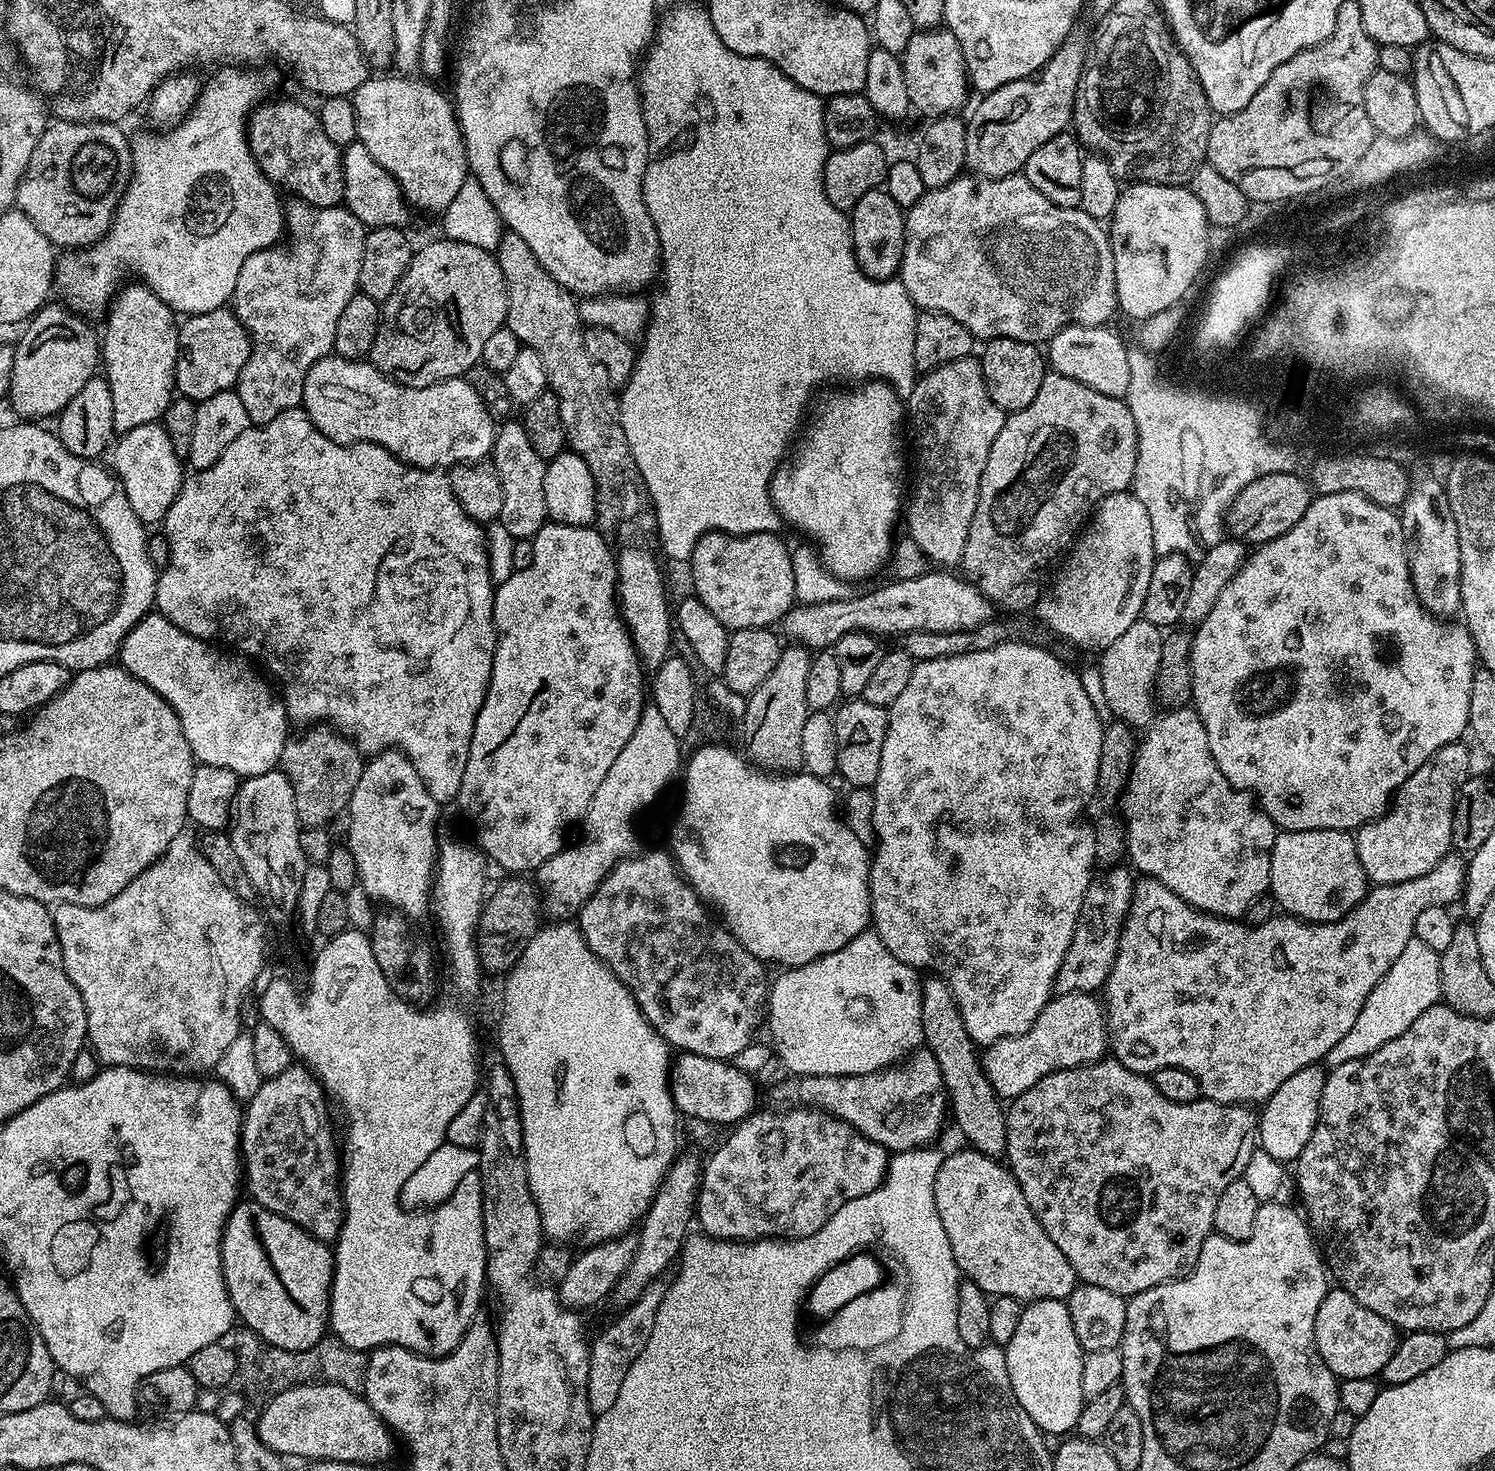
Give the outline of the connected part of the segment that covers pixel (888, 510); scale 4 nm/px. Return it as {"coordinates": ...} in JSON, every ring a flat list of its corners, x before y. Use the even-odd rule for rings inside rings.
{"coordinates":[[869,380,849,388,852,388,849,392,834,393,821,406,816,421,807,425,808,433,807,428,803,433,804,441,802,436,786,462,773,472,770,491,781,521,809,536,807,539,818,549,821,563,833,575,855,582,882,571,893,558,896,519,899,516,901,519,906,504,906,484,904,488,900,477,904,468,900,457,900,423,905,423,906,408,902,398,885,381]]}

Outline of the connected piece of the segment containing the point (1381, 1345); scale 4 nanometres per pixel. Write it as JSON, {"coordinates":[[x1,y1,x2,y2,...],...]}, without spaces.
{"coordinates":[[1329,1287,1314,1317,1314,1342,1322,1362,1340,1380,1379,1377,1382,1366,1390,1362,1398,1343,1398,1329,1382,1314,1366,1310,1345,1288]]}

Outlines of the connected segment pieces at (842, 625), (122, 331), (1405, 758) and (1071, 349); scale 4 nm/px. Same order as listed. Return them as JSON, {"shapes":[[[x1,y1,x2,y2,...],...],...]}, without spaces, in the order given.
{"shapes":[[[929,570,917,580,899,580,894,584,884,584,873,592,864,592,861,596,853,595,847,600,818,602,817,604,797,603,782,621,783,635,789,636,789,641,803,646,809,650,828,650,851,632,871,632,873,635,887,638,897,632,917,632,918,630,934,630,935,632,965,632,982,626,993,619,994,605,986,599,975,586,959,575,951,576,948,570]],[[135,282,117,291,107,309,108,325,102,328,102,372,115,392,114,433,123,434,134,426,157,423,176,392,176,359,180,345,177,313,154,290]],[[1357,492,1317,495,1306,510,1306,514,1302,514,1298,526,1291,528,1284,536,1274,538,1269,544,1259,545,1253,552,1256,553,1253,556,1251,553,1245,559,1244,564,1238,570,1238,574,1234,574,1234,578,1230,578,1230,582,1226,582,1226,590,1222,590,1222,594,1218,594,1218,602,1214,602,1214,610,1210,610,1210,614,1206,614,1204,621,1195,625,1194,628,1192,657,1190,658,1190,666,1192,667,1192,694,1190,700,1206,726,1206,736,1210,738,1210,752,1214,754,1214,762,1218,762,1218,768,1222,770,1222,774,1226,774,1226,778,1232,786,1252,793,1266,815,1275,822,1277,829,1286,832,1297,832,1298,830,1338,830,1339,832,1346,832,1361,828,1363,824,1369,824,1372,820,1377,820,1378,817,1383,816,1388,811,1388,806,1391,804,1393,796,1396,795,1396,789,1402,786,1402,782,1406,782,1406,778,1410,778,1410,774,1414,774,1414,770,1418,770,1418,766,1422,766,1422,762,1426,762,1434,753,1442,750,1442,746,1457,743,1463,737,1460,735,1463,732,1465,735,1469,731,1470,690,1478,667,1478,657,1472,636,1467,627,1461,626,1459,623,1457,623,1458,625,1452,624,1456,622,1441,622,1431,612,1424,609,1424,605,1416,596,1416,590,1412,585,1412,575,1408,569,1408,551,1404,549,1404,531,1400,525,1399,515,1393,509,1378,506,1369,496,1363,496]],[[1068,324,1058,330,1052,339,1046,344,1046,360,1051,371,1062,374,1066,378,1080,380,1090,390,1098,390,1098,394,1107,396,1127,397,1130,386,1130,351,1129,345,1124,345,1124,340,1116,332,1111,332,1111,327,1095,324,1094,326,1082,326,1081,324]]]}

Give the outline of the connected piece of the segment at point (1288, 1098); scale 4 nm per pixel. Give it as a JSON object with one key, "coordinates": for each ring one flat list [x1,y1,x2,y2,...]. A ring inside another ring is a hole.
{"coordinates":[[1311,1064,1298,1074,1290,1074,1282,1086,1278,1086,1269,1100,1264,1101,1258,1116,1258,1144,1270,1154,1270,1158,1278,1158,1282,1162,1295,1162,1302,1150,1306,1150,1306,1142,1310,1142,1310,1134,1314,1134,1314,1126,1318,1122,1320,1103,1322,1102,1322,1086,1326,1075,1320,1064]]}

